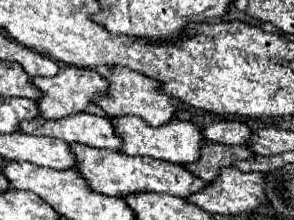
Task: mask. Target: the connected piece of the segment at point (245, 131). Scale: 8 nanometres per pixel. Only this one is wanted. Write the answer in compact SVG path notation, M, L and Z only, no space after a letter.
M212 121L202 127L202 135L208 141L218 141L224 145L244 145L250 139L252 129L240 121Z

